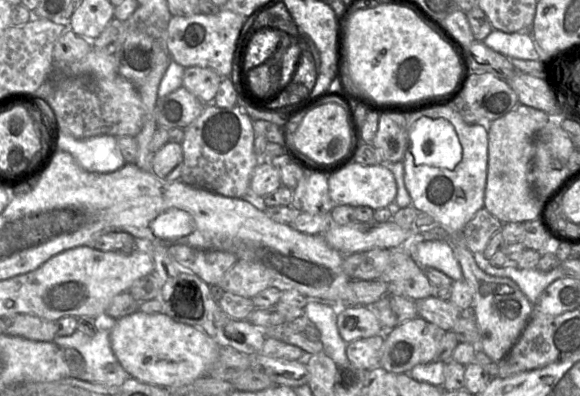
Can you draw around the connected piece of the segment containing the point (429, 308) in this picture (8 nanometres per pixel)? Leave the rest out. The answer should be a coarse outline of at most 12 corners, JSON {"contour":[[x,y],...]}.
{"contour":[[430,296],[415,300],[418,317],[451,331],[462,311]]}

